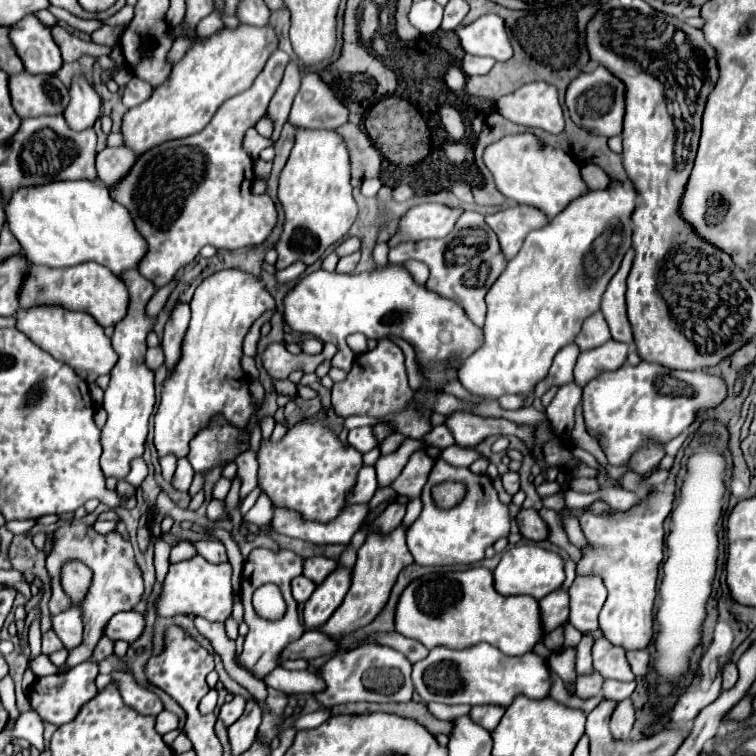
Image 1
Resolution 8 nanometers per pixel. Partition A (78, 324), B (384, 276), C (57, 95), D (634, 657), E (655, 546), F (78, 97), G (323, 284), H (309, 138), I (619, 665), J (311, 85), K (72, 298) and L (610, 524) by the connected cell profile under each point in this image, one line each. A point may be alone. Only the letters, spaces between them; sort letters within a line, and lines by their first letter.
A
B G
C
D
E L
F
H
I
J
K

